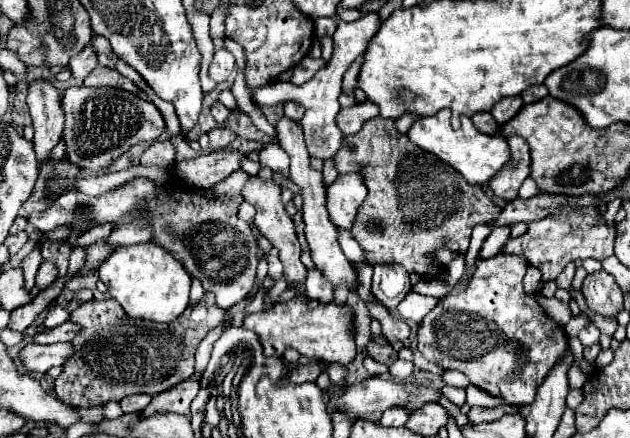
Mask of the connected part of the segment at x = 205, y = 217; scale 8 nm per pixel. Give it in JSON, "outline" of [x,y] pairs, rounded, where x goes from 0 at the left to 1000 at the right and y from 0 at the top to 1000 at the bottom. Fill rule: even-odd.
{"outline":[[[370,390],[363,404],[332,432],[275,422],[262,427],[243,418],[233,404],[217,404],[205,418],[186,422],[176,436],[144,450],[125,436],[103,436],[87,450],[68,486],[49,486],[46,505],[68,532],[90,523],[94,514],[113,514],[113,527],[135,527],[157,514],[179,514],[189,523],[217,500],[240,514],[246,559],[265,568],[303,632],[316,637],[322,660],[341,678],[344,701],[363,705],[386,687],[405,651],[408,619],[408,550],[398,514],[376,495],[376,477],[386,463],[383,432],[398,413],[389,390]],[[230,459],[227,477],[211,482],[217,463]]]}

